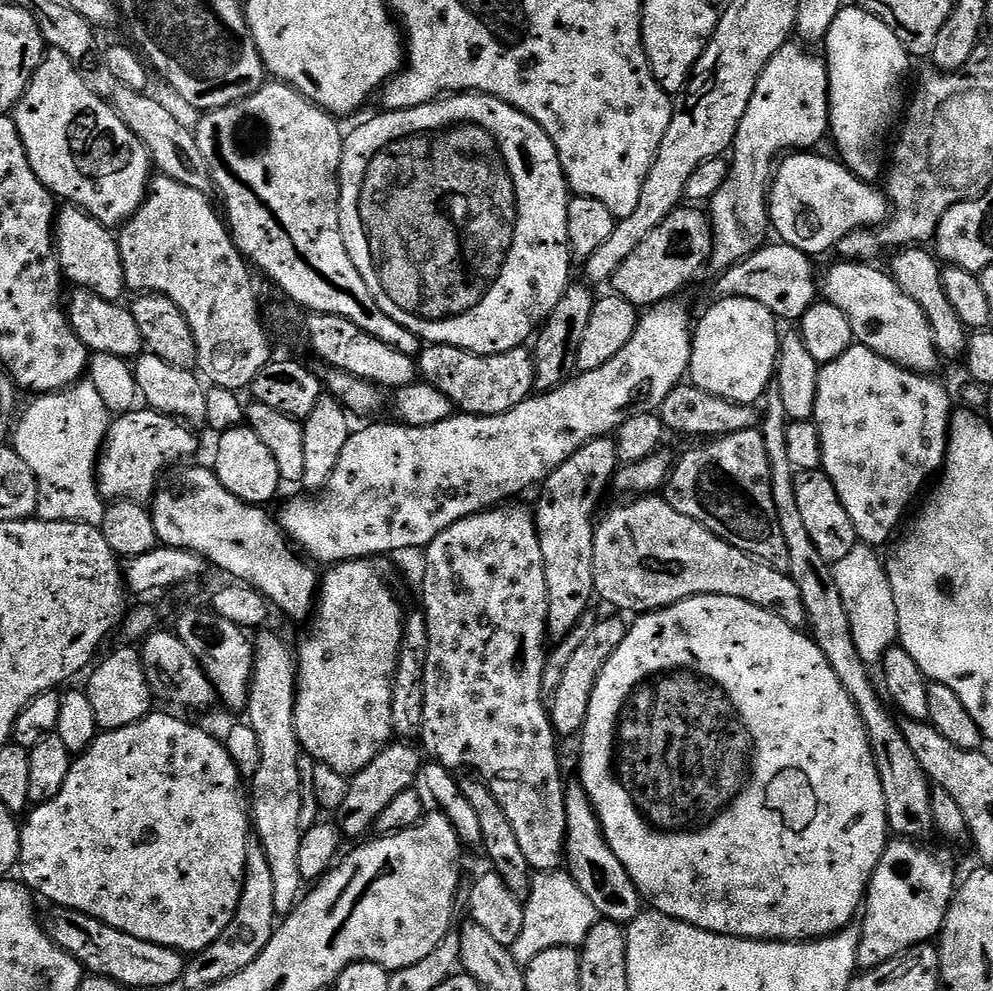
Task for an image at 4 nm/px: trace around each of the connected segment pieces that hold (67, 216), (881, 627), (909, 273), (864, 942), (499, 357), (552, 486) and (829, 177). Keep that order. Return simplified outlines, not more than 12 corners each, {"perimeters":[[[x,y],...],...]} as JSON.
{"perimeters":[[[83,208],[54,225],[67,283],[113,302],[128,288],[117,237]],[[857,543],[832,568],[869,666],[897,643],[885,561]],[[901,248],[890,274],[930,322],[945,361],[963,361],[970,332],[944,289],[941,261]],[[889,839],[858,924],[861,969],[939,937],[947,847]],[[521,346],[480,356],[421,351],[423,379],[461,413],[506,414],[533,395],[536,365]],[[582,446],[534,507],[548,636],[571,634],[596,596],[596,507],[620,459]],[[807,151],[775,169],[769,221],[811,256],[878,228],[890,200]]]}

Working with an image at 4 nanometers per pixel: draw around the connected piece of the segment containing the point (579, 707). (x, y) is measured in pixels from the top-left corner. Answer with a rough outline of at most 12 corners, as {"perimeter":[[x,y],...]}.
{"perimeter":[[597,619],[550,700],[557,737],[584,727],[594,686],[629,630]]}

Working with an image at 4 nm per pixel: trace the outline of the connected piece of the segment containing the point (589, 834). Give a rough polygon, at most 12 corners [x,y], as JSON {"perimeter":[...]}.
{"perimeter":[[584,787],[566,798],[566,864],[605,920],[627,926],[642,897]]}

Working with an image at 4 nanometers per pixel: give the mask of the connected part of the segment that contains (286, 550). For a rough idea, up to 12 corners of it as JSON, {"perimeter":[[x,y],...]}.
{"perimeter":[[211,467],[150,501],[157,541],[197,552],[307,621],[318,572],[267,507]]}

